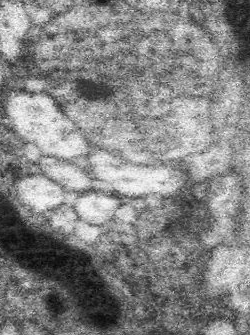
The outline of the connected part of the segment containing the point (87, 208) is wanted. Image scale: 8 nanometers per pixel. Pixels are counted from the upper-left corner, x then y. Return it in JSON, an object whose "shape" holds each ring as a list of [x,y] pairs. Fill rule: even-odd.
{"shape":[[[88,190],[88,192],[80,194],[74,210],[76,210],[78,218],[88,224],[104,224],[104,222],[112,220],[114,210],[118,206],[120,206],[120,198],[108,196],[104,192]]]}

